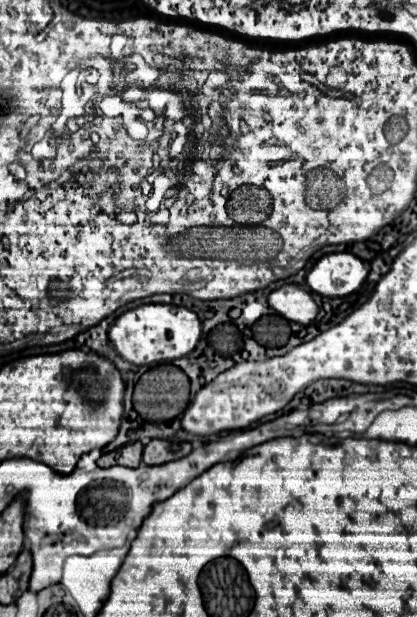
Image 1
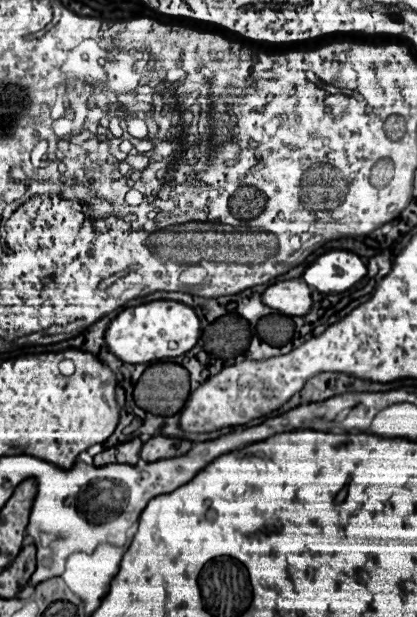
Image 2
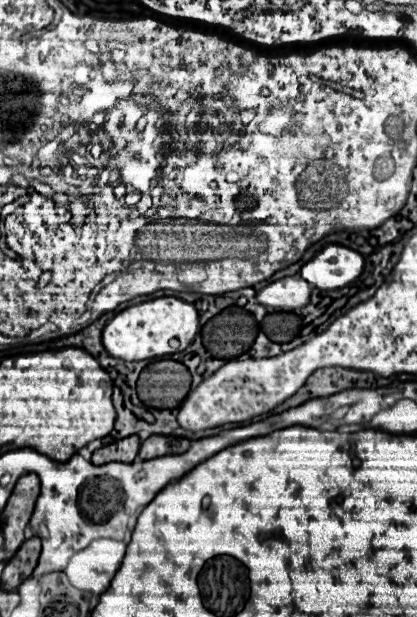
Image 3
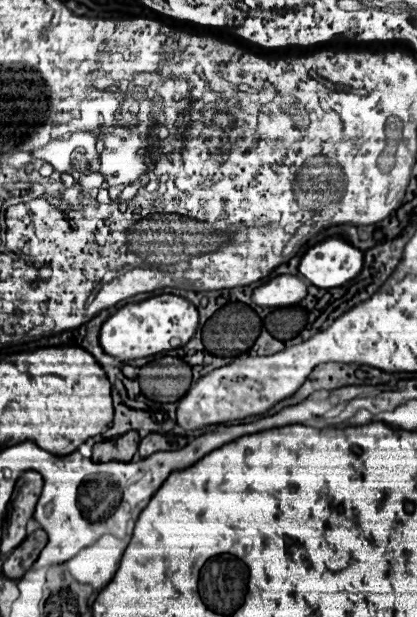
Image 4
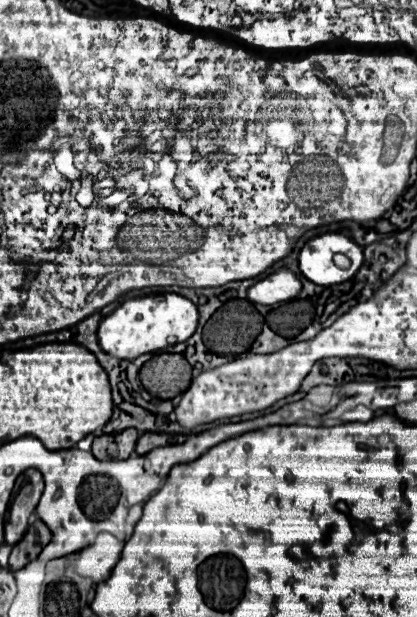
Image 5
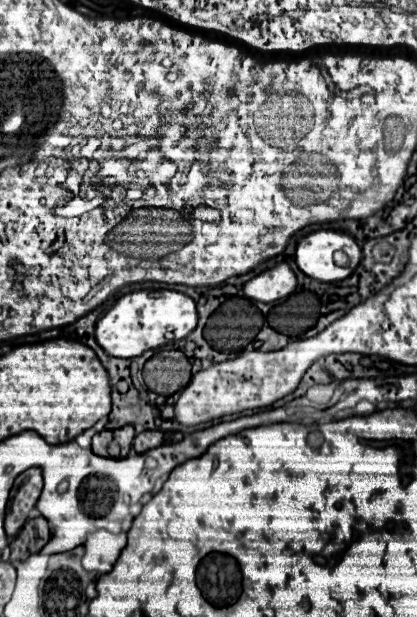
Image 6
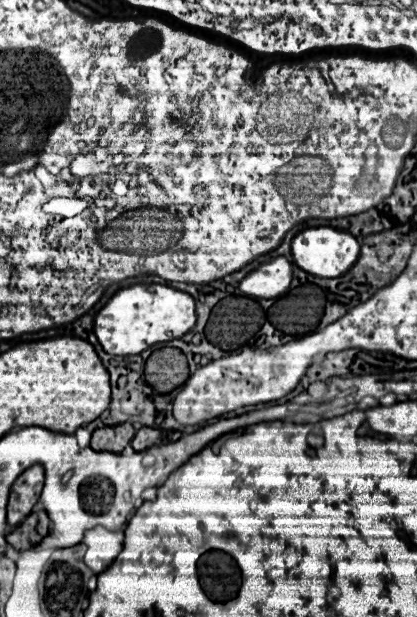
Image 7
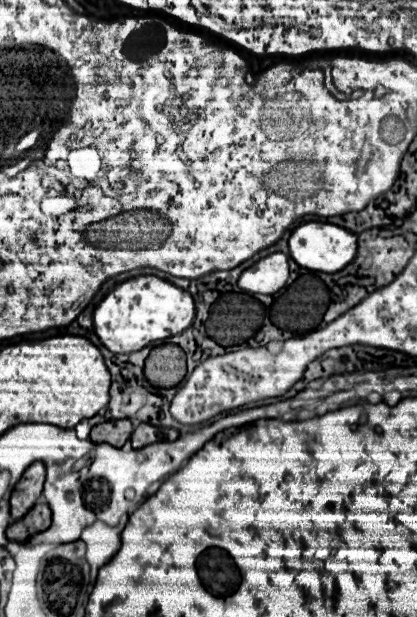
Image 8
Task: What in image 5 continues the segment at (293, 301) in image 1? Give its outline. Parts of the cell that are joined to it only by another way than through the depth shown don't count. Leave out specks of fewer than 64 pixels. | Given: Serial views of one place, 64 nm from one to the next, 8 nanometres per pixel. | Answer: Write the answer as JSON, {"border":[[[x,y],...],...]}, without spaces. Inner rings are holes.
{"border":[[[280,268],[274,274],[268,274],[264,280],[256,282],[254,286],[248,288],[248,300],[254,304],[278,304],[278,302],[288,302],[290,298],[298,296],[302,290],[302,282],[296,278],[294,272],[288,268]]]}

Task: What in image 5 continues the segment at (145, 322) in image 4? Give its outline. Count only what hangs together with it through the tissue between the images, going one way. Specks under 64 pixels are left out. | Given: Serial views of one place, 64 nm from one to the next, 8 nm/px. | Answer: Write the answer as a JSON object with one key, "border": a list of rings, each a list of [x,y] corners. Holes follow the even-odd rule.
{"border":[[[152,294],[122,302],[98,326],[98,342],[102,350],[120,360],[134,360],[142,354],[156,352],[176,342],[188,340],[198,326],[198,308],[180,294]]]}

